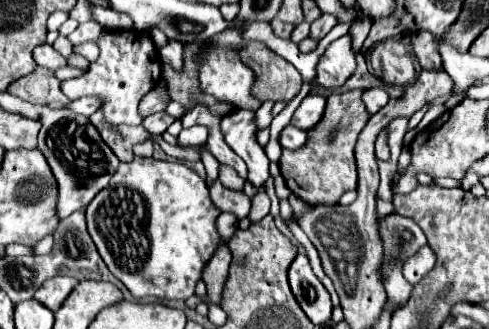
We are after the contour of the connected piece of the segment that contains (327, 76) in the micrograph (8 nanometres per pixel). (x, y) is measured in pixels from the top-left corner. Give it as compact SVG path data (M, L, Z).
M345 34L331 42L317 64L315 82L325 88L337 88L347 82L347 78L355 72L357 60L351 44L351 36Z

